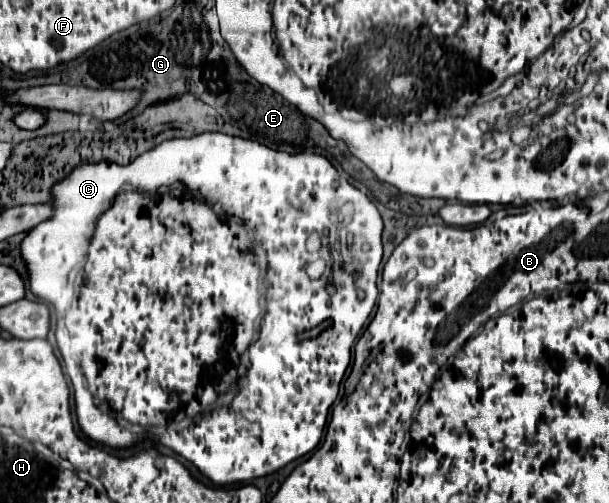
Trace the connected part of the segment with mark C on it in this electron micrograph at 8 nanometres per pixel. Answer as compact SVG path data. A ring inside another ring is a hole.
M203 132L203 134L197 134L193 138L171 138L167 142L161 142L157 146L153 146L151 150L143 152L139 158L135 158L127 166L107 162L107 160L101 160L101 162L95 162L95 164L75 166L71 170L71 174L67 174L65 178L61 178L53 184L51 206L53 206L51 218L37 224L29 232L25 232L25 238L21 240L19 248L21 248L21 258L23 258L27 274L29 274L31 292L39 300L49 302L49 304L55 306L59 322L61 322L67 306L73 300L73 288L69 286L69 272L73 270L73 266L85 262L85 254L87 254L85 270L81 272L81 276L75 282L75 288L81 282L81 288L75 290L77 292L77 306L69 310L69 316L65 316L65 324L67 324L67 330L71 334L71 348L77 354L77 356L73 354L73 358L69 358L75 364L75 372L71 372L69 378L75 376L79 370L83 370L83 376L85 376L85 382L87 382L85 390L87 390L89 398L87 396L85 398L77 396L77 422L79 422L81 432L89 440L93 440L97 444L103 444L103 446L109 446L109 448L115 448L115 450L131 448L131 446L135 446L135 437L127 427L120 426L117 418L121 418L129 424L139 424L143 428L153 426L150 427L149 431L152 431L153 436L156 436L158 443L170 448L175 454L183 456L187 462L191 462L215 486L229 486L229 484L235 484L235 482L249 482L249 480L273 474L279 468L287 466L289 462L305 456L307 452L311 452L319 444L319 440L323 436L323 426L325 426L327 416L329 416L329 408L338 397L341 378L343 378L343 374L349 366L349 350L351 350L355 338L359 336L365 320L369 318L371 310L376 305L377 294L379 294L377 274L379 274L383 258L383 220L379 210L369 200L369 196L363 194L361 190L357 190L355 186L351 186L323 154L279 152L279 150L273 150L273 148L269 148L269 146L257 142L257 140L245 140L245 138L237 138L237 136L229 136L229 134L221 134L221 132ZM125 184L129 184L131 188L139 188L139 190L121 190ZM339 222L343 222L343 232L339 236L339 248L331 248L331 250L337 250L337 262L341 262L341 266L337 266L337 274L333 274L333 280L331 280L333 286L335 286L335 294L325 294L325 290L319 292L319 280L309 278L307 272L305 272L307 264L311 260L311 254L307 252L305 242L307 242L311 232L322 234L324 229L327 230L327 242L335 242L335 236L337 236L335 230L341 226ZM345 254L347 254L347 286L345 286ZM266 280L269 280L269 284L271 284L271 288L267 292L269 304L267 304L266 291L262 283ZM247 352L249 352L249 358L251 358L249 372L245 374L245 376L249 376L249 388L243 384L245 376L239 380L239 372L237 372L237 366L235 366L237 362L241 362L245 358ZM235 382L241 382L241 384L239 384L239 392L233 398L233 402L227 408L209 412L209 408L217 402L215 384L221 384L223 390L229 390ZM99 400L105 404L107 410L101 406Z

